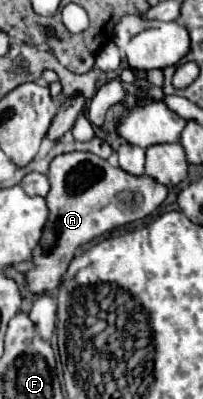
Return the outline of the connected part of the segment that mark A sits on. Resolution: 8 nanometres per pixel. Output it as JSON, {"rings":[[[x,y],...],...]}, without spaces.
{"rings":[[[83,151],[57,155],[51,161],[47,177],[51,181],[51,189],[47,193],[49,219],[39,245],[31,253],[35,267],[25,273],[27,287],[33,295],[53,291],[61,285],[67,265],[81,243],[87,243],[113,227],[147,217],[165,201],[169,193],[169,187],[153,181],[153,177],[133,177],[121,167],[113,167],[105,159]]]}

